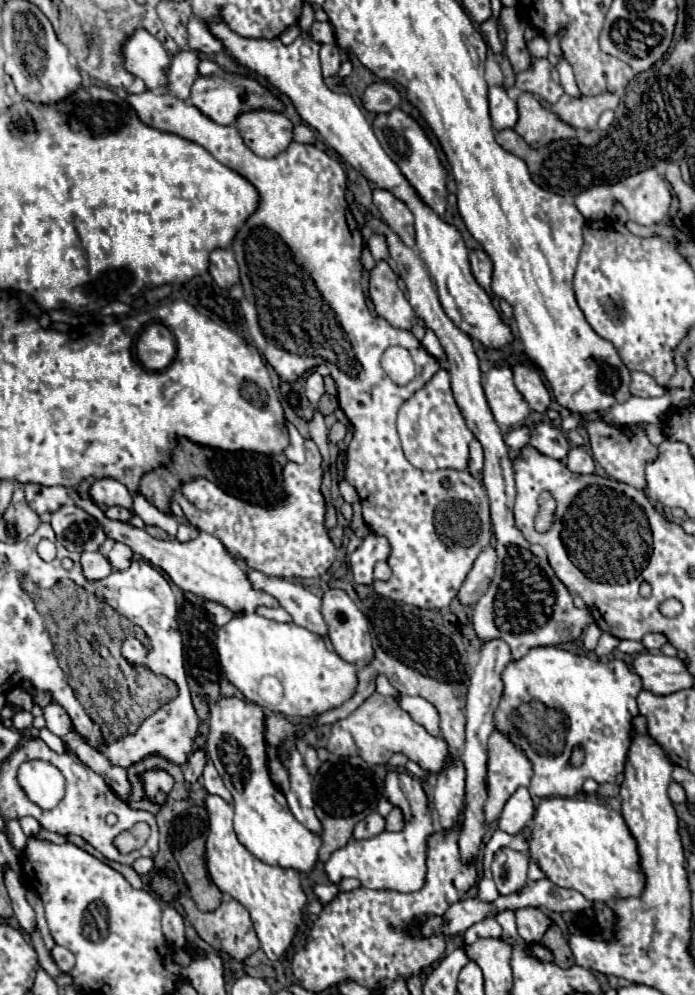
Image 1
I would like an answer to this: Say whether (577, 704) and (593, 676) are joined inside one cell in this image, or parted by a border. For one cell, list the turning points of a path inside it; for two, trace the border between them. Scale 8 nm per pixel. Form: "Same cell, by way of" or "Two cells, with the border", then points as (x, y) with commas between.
Same cell, by way of (582, 672)

